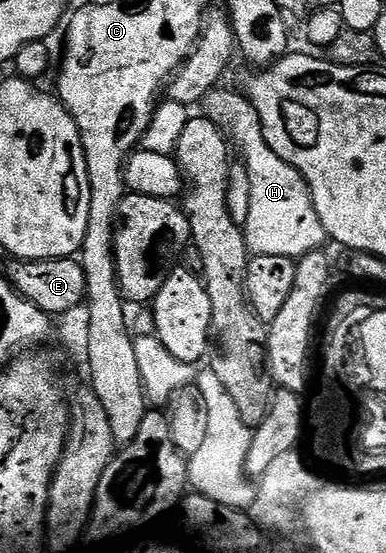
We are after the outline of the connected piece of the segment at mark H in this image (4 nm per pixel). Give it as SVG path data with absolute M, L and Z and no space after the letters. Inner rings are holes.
M217 86L204 97L202 112L226 130L235 147L236 144L240 147L240 156L244 159L242 166L250 174L250 214L242 226L249 253L252 256L284 256L292 252L299 258L323 249L326 243L324 227L318 218L318 210L314 210L312 192L302 174L270 150L270 142L266 142L266 134L262 132L262 118L258 118L258 110L254 110L247 95L224 87Z

